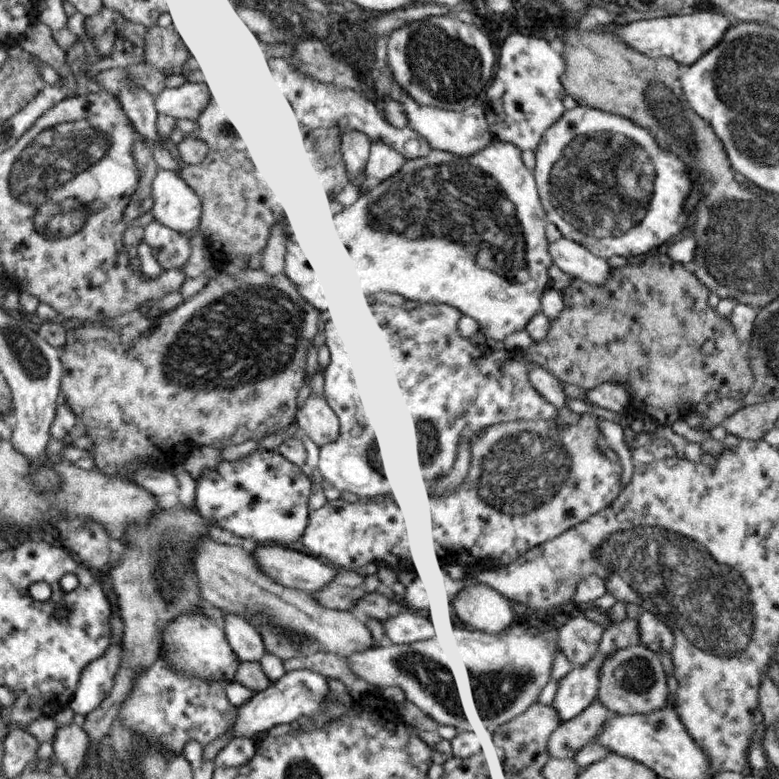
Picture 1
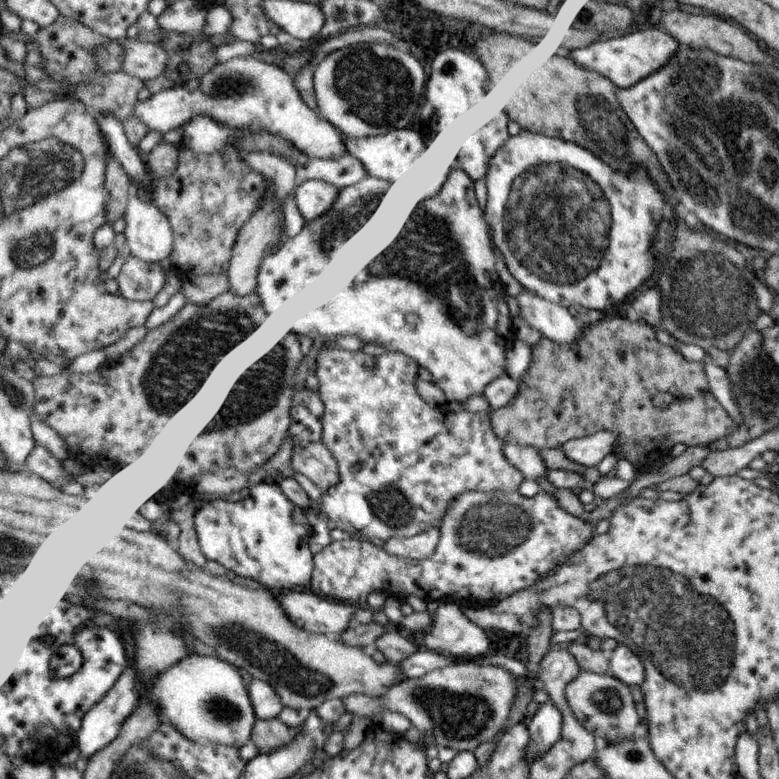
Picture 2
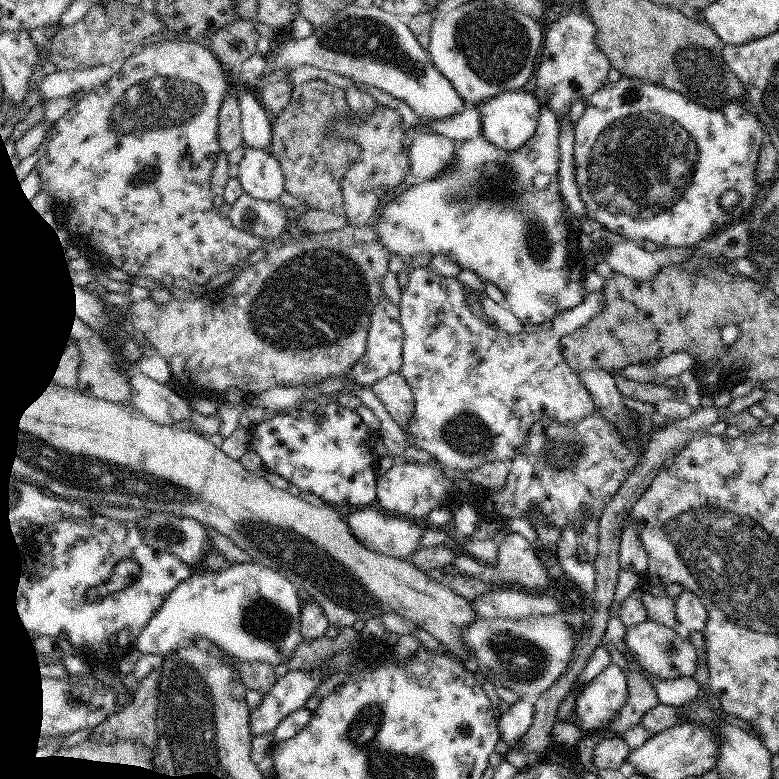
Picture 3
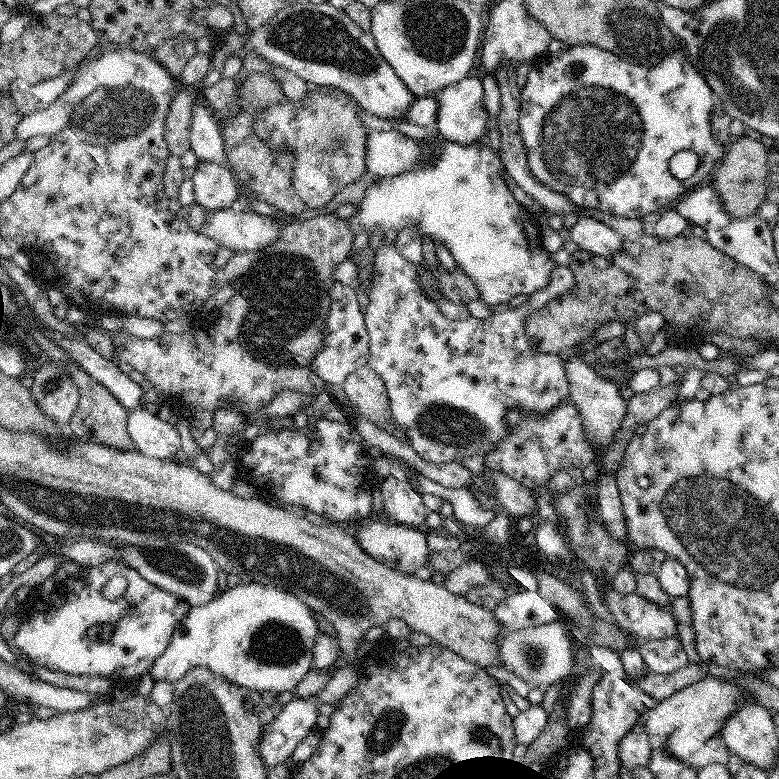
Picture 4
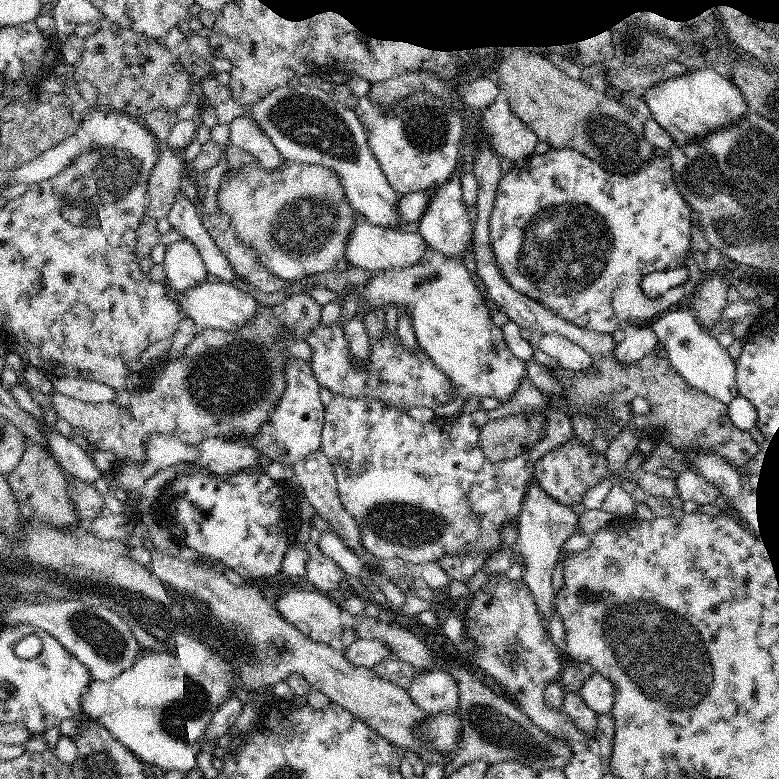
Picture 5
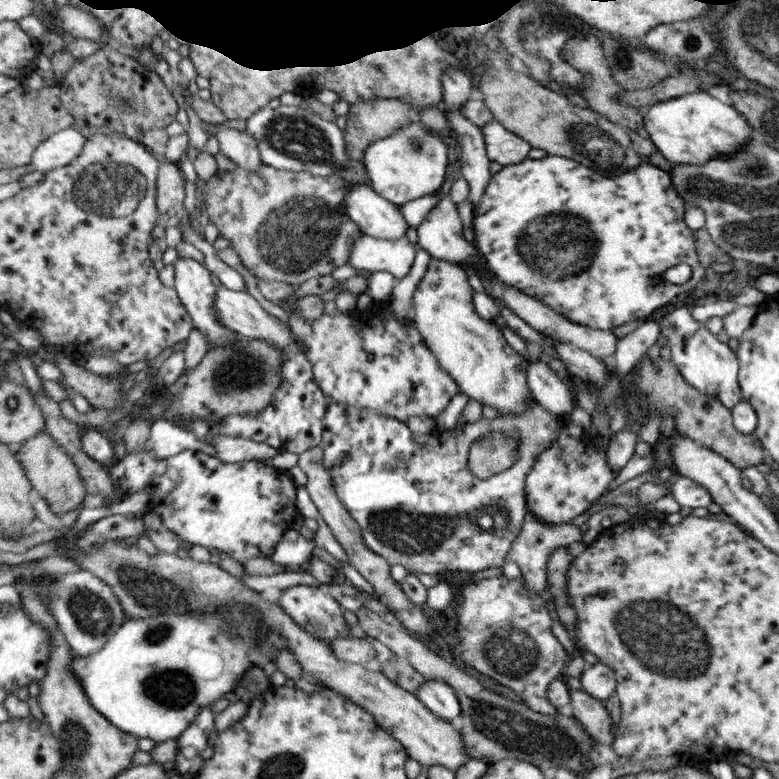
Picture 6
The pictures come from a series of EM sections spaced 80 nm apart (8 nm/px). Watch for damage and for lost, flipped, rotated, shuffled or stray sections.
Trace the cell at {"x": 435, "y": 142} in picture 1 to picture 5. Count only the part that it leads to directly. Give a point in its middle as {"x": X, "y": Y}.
{"x": 444, "y": 226}

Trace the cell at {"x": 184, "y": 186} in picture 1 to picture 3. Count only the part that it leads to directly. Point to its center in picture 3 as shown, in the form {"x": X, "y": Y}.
{"x": 261, "y": 174}

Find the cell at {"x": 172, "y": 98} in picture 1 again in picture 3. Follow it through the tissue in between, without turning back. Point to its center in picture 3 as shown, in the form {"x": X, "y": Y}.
{"x": 375, "y": 48}

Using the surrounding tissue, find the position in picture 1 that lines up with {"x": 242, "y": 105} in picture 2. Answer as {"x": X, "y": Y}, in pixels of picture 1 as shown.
{"x": 322, "y": 75}

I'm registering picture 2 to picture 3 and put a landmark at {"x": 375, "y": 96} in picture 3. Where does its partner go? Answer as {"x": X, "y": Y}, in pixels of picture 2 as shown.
{"x": 263, "y": 148}

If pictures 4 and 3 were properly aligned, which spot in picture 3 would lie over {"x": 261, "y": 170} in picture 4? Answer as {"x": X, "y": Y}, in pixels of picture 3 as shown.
{"x": 311, "y": 170}

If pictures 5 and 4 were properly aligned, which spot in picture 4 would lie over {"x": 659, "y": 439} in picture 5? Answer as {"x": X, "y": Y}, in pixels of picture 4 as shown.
{"x": 705, "y": 318}

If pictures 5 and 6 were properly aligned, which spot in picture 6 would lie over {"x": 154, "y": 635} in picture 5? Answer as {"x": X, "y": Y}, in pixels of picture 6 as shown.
{"x": 138, "y": 602}

